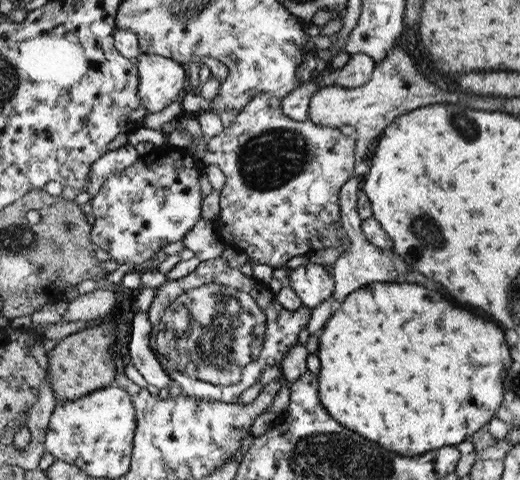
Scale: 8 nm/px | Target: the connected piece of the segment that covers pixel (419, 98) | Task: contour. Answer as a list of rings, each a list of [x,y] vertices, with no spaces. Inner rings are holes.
[[[397,42],[397,45],[390,50],[390,53],[382,61],[376,63],[373,74],[364,85],[344,88],[334,83],[323,88],[319,87],[319,90],[310,98],[308,120],[323,127],[340,128],[343,125],[350,125],[356,128],[354,138],[355,159],[357,161],[357,159],[364,158],[367,153],[371,153],[373,145],[376,143],[375,139],[399,115],[430,104],[456,103],[460,97],[464,96],[464,91],[452,91],[452,89],[458,89],[458,87],[452,87],[444,91],[436,84],[430,82],[424,76],[424,73],[420,71],[412,56],[404,52]]]

